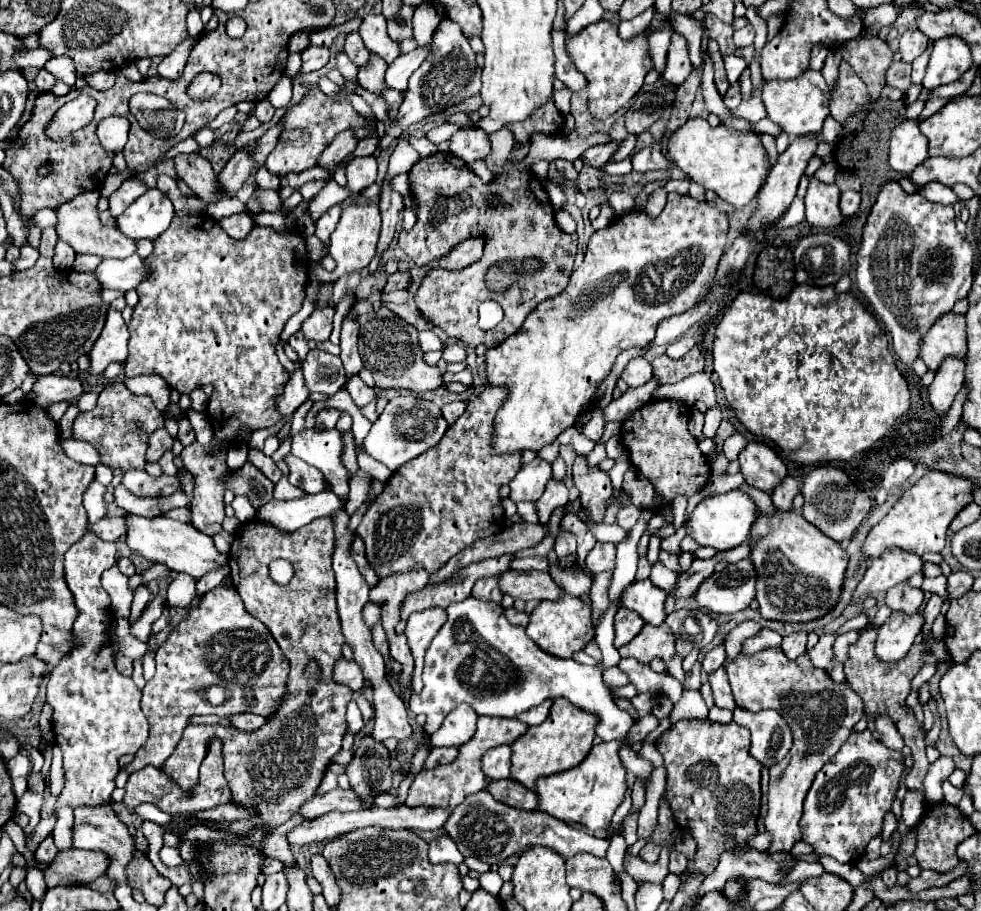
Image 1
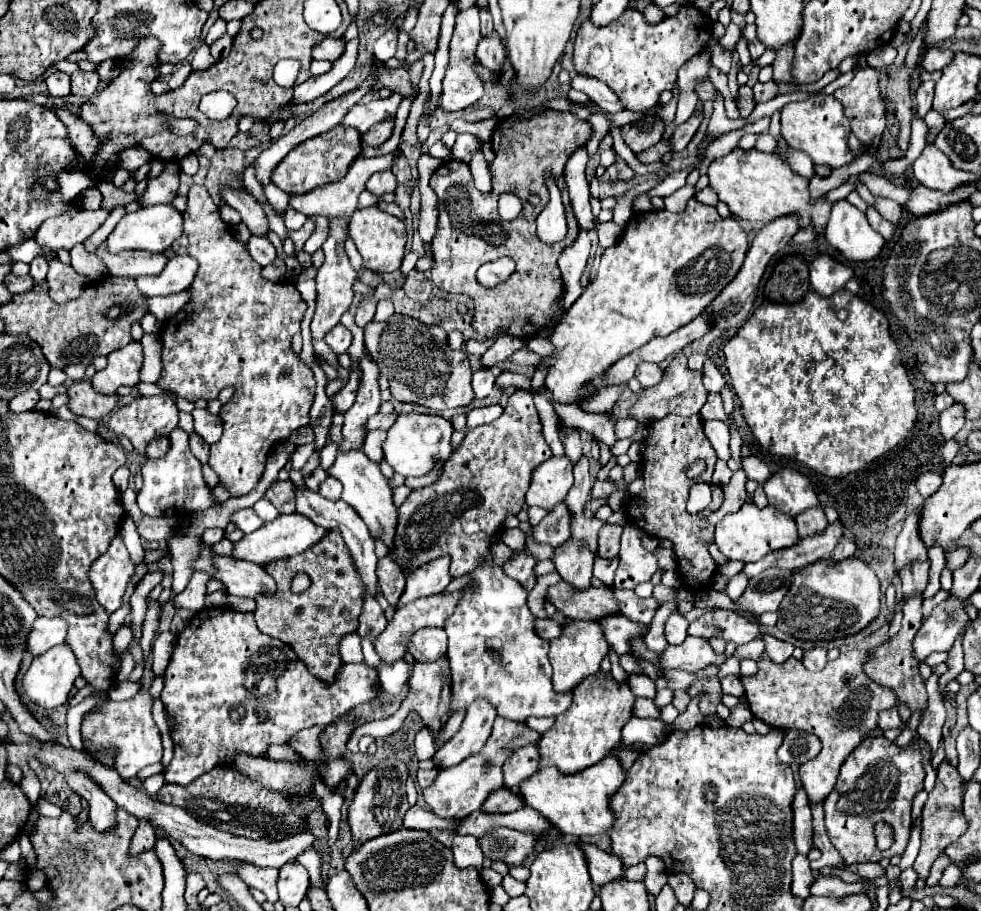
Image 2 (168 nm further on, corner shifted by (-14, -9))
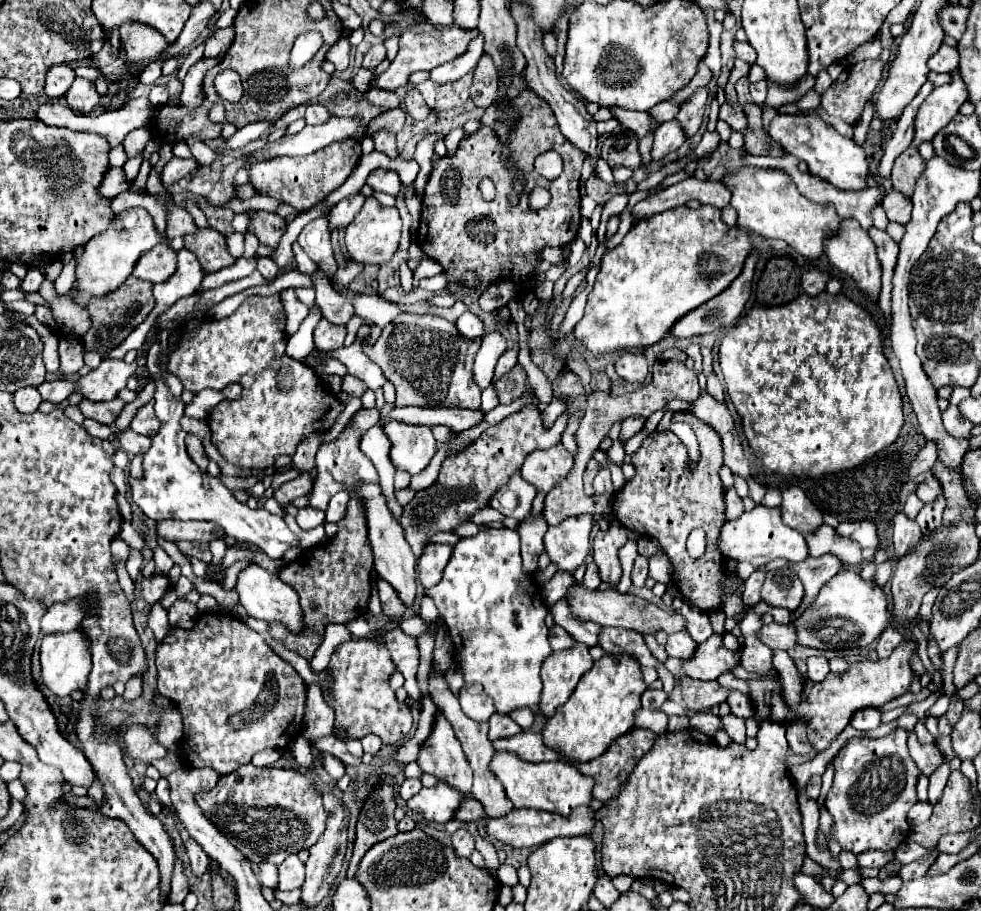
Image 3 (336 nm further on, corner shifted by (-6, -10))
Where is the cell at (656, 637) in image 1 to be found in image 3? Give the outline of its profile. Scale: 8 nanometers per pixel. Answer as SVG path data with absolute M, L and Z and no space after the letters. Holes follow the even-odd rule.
M712 635L708 641L696 645L696 651L690 659L682 661L682 669L692 679L712 681L718 679L718 675L730 671L736 667L738 661L734 657L734 651L728 651L722 647L722 635Z

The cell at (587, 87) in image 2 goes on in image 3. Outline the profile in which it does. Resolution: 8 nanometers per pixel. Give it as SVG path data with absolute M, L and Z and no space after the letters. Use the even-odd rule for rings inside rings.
M608 107L614 115L614 119L626 127L626 129L632 129L638 137L644 137L650 129L650 115L644 113L644 111L628 111L624 107Z

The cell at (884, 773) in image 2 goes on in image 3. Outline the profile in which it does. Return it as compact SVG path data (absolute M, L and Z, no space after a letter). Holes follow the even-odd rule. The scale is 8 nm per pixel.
M894 729L890 735L882 739L850 739L840 753L834 759L836 775L834 783L826 797L826 809L832 815L832 839L842 847L842 851L850 851L854 855L860 855L868 849L880 849L880 851L896 851L898 843L902 843L908 837L910 825L908 825L908 811L918 801L916 797L916 783L922 771L912 761L908 747L906 747L908 733L904 729Z

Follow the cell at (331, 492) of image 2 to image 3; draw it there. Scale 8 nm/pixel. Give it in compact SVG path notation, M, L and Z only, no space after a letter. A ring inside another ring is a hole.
M341 491L333 496L328 503L328 509L326 509L326 521L332 521L336 523L338 519L344 517L344 511L346 511L346 503L350 500L350 495L347 491Z

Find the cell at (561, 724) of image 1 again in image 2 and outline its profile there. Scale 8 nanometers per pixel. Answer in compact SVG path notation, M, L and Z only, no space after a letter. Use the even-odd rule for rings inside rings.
M598 672L572 694L572 706L560 714L554 726L542 734L538 746L542 762L540 766L558 766L566 774L576 774L612 752L622 740L622 728L632 718L636 696L630 692L628 682L618 684L610 672Z

